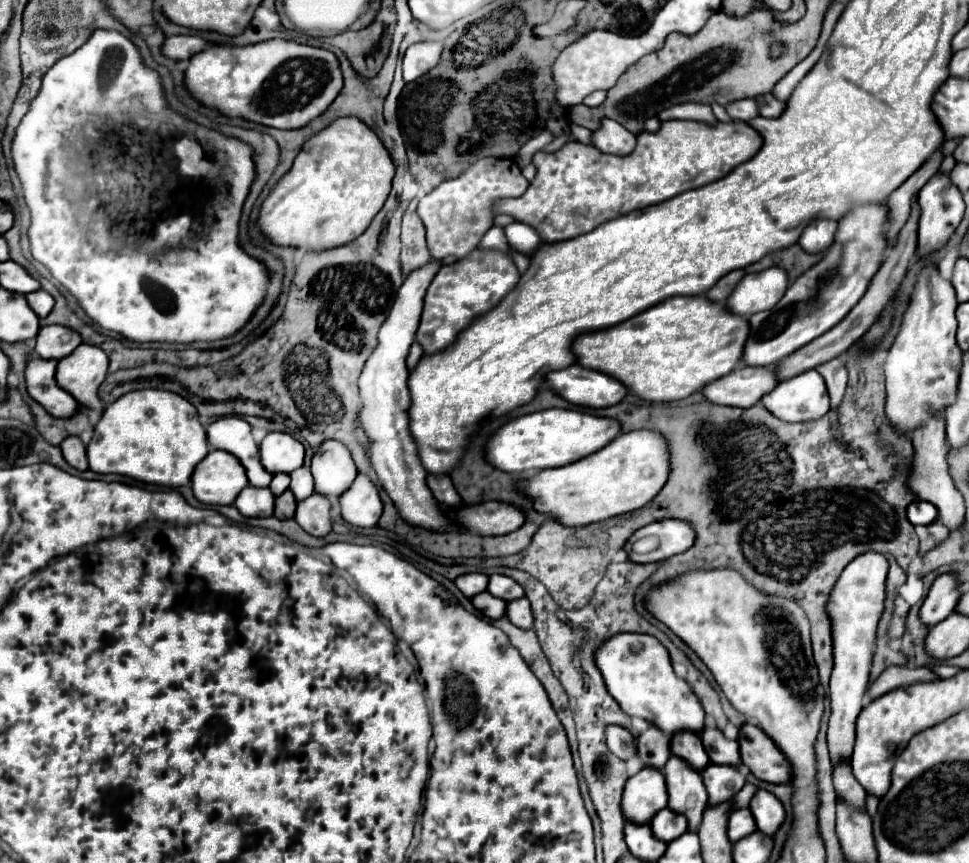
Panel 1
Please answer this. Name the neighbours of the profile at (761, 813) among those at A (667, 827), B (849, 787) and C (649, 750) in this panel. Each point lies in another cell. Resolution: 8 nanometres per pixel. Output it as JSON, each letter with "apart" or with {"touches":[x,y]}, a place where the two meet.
{"A":"apart","B":"apart","C":"apart"}

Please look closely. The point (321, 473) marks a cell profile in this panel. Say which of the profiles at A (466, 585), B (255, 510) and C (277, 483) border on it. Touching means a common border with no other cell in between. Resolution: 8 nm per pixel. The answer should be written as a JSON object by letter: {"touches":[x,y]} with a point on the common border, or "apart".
{"A":"apart","B":"apart","C":"apart"}

